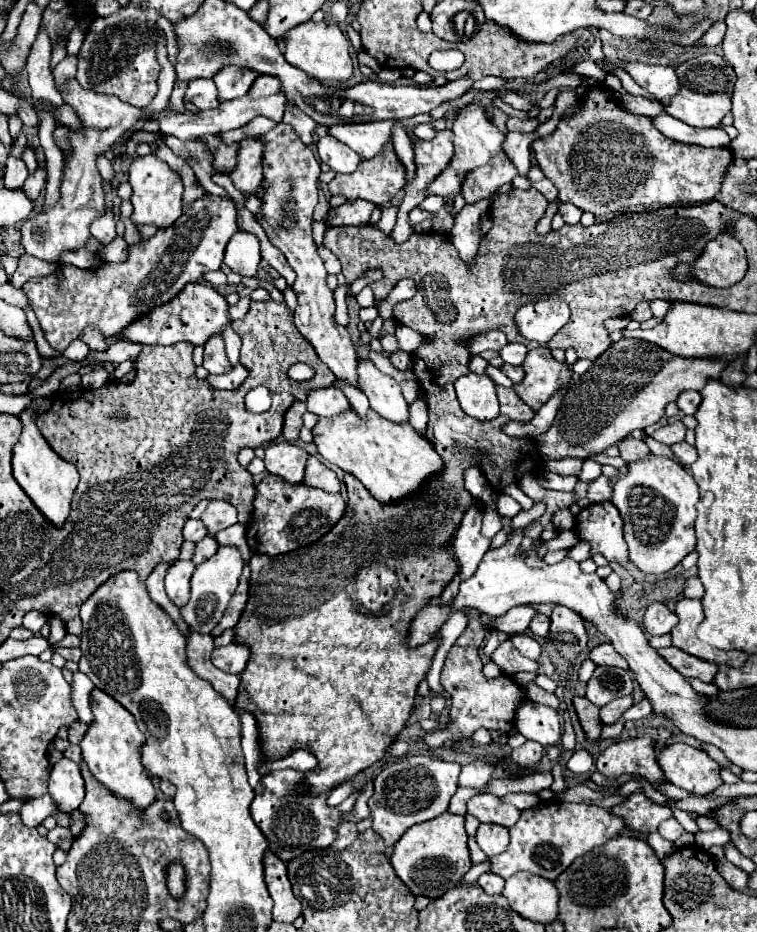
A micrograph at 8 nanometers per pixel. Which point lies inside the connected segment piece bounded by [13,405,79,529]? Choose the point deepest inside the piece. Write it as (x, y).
(50, 482)

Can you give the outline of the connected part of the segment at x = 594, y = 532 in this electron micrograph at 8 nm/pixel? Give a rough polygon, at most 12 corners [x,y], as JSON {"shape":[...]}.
{"shape":[[595,503],[575,519],[591,555],[629,563],[623,521],[613,503]]}

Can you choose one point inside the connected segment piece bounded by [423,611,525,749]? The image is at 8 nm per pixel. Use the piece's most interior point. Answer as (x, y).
(476, 701)

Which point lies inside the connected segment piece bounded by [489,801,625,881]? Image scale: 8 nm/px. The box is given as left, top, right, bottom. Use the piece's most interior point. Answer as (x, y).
(547, 838)

